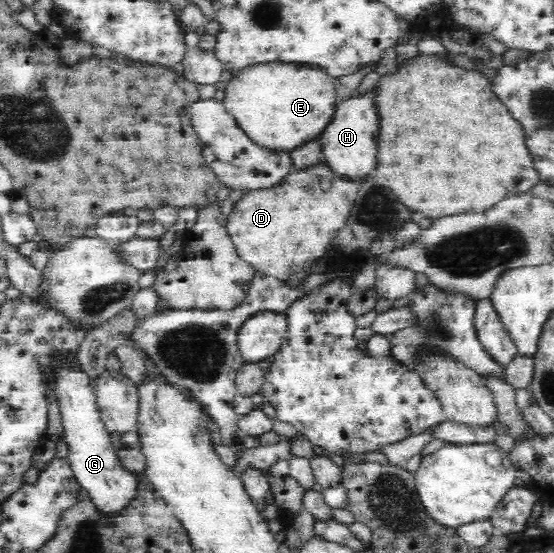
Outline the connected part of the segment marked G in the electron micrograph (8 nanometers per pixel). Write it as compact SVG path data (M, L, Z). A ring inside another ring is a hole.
M75 362L72 366L73 368L61 368L61 376L57 380L57 392L61 396L59 405L63 417L64 442L69 447L66 459L78 484L89 491L96 504L101 506L101 511L117 513L133 497L139 480L136 473L130 473L119 464L116 451L110 442L110 435L100 420L99 408L92 392L94 388L78 368L78 363Z

